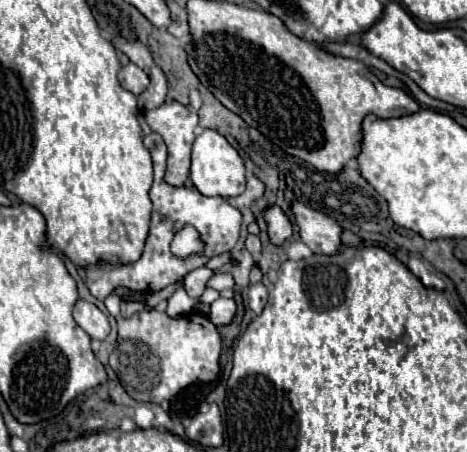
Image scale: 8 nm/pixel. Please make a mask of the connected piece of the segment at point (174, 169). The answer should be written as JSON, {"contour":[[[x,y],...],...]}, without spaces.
{"contour":[[[163,103],[161,107],[147,111],[145,119],[149,127],[159,133],[169,149],[165,181],[169,185],[185,185],[189,179],[191,145],[197,127],[197,115],[181,103]]]}

